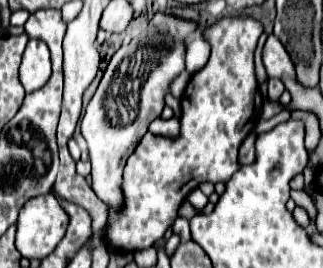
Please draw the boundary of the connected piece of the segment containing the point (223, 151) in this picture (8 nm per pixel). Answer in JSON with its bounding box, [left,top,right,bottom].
[108,16,264,252]

